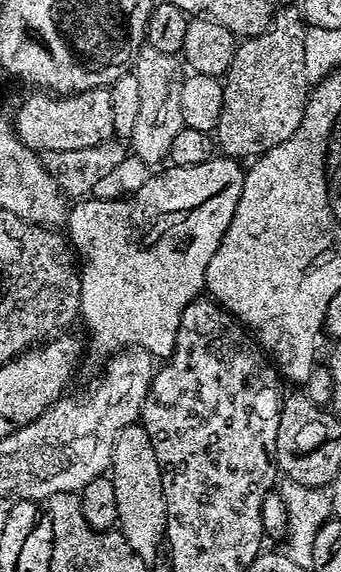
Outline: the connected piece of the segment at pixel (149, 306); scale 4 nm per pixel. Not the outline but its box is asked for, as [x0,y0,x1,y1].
[67,157,246,361]

